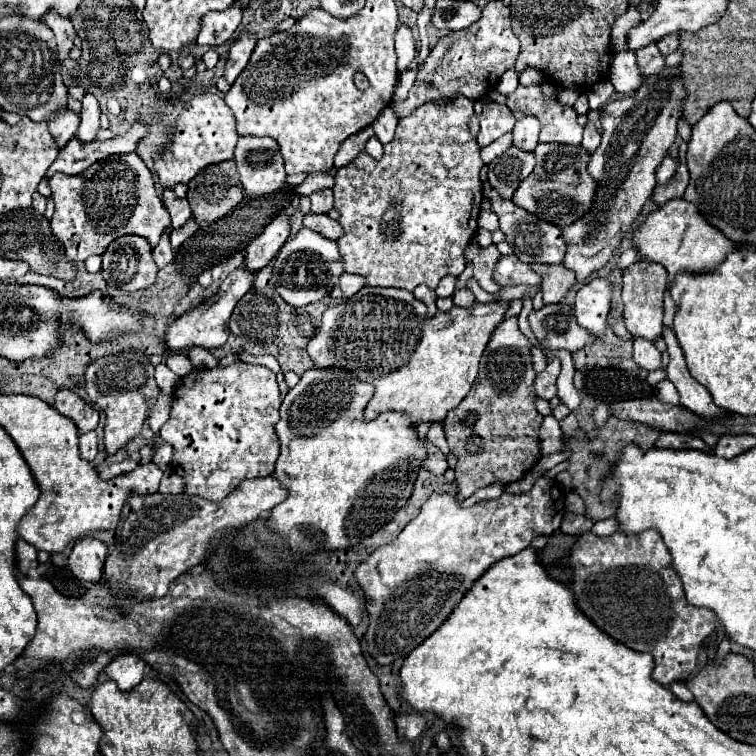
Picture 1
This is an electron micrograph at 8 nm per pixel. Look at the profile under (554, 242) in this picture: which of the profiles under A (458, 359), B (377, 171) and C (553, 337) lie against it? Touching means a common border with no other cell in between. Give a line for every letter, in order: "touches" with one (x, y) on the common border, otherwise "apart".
A: apart
B: touches (480, 191)
C: apart

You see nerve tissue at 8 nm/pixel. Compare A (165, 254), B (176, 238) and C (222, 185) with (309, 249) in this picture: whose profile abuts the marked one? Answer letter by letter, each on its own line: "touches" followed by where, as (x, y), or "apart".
A: apart
B: apart
C: apart

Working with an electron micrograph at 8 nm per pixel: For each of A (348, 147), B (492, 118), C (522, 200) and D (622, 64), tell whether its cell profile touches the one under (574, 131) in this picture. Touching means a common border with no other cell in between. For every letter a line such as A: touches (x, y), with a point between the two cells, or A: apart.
A: apart
B: touches (511, 111)
C: touches (559, 143)
D: apart

